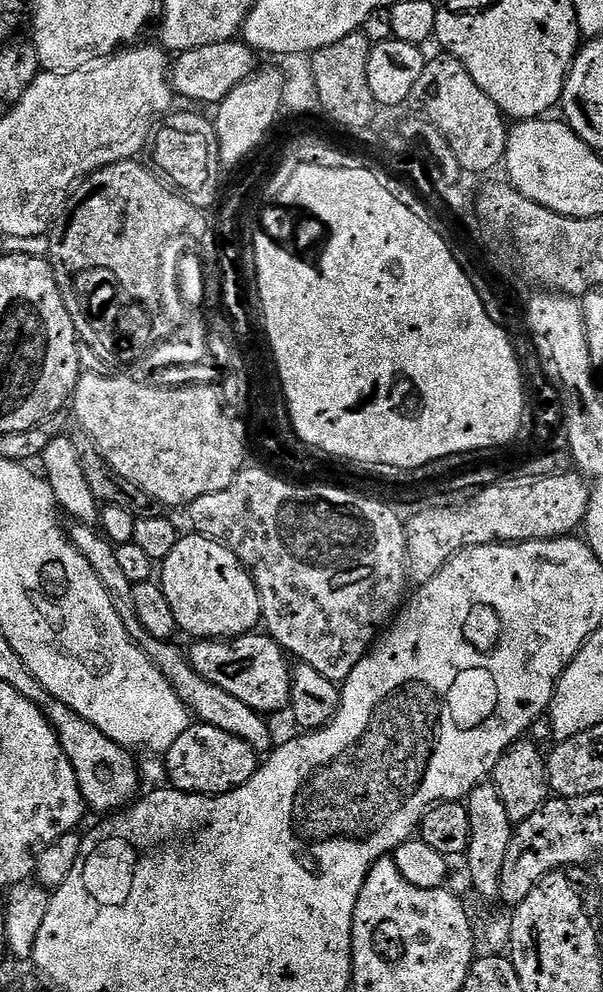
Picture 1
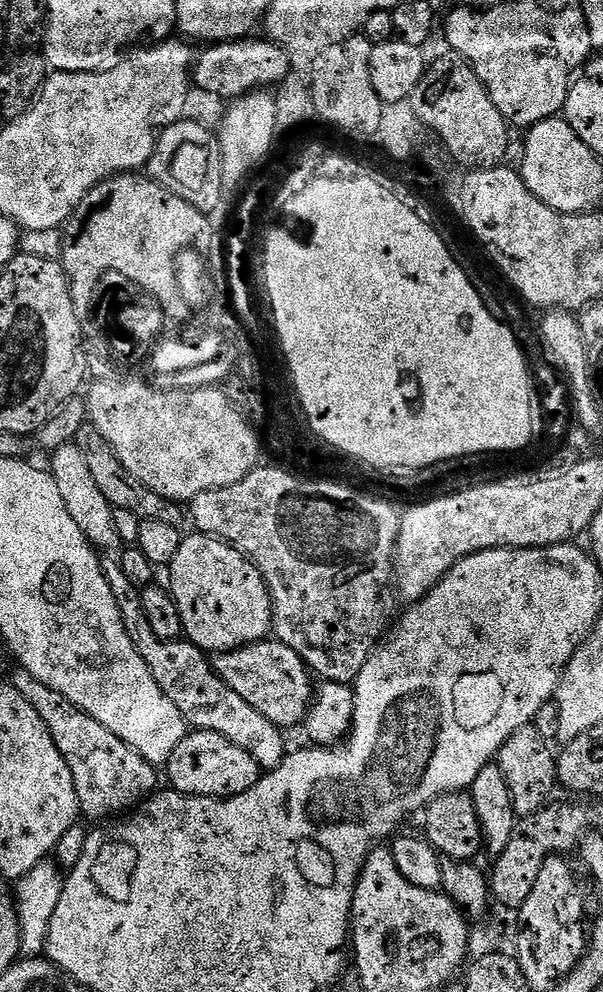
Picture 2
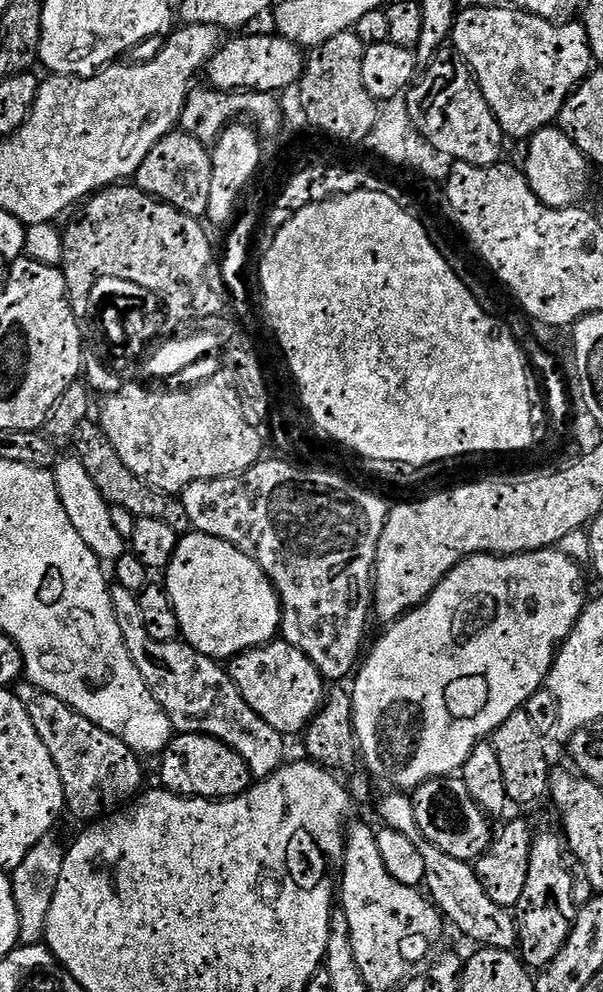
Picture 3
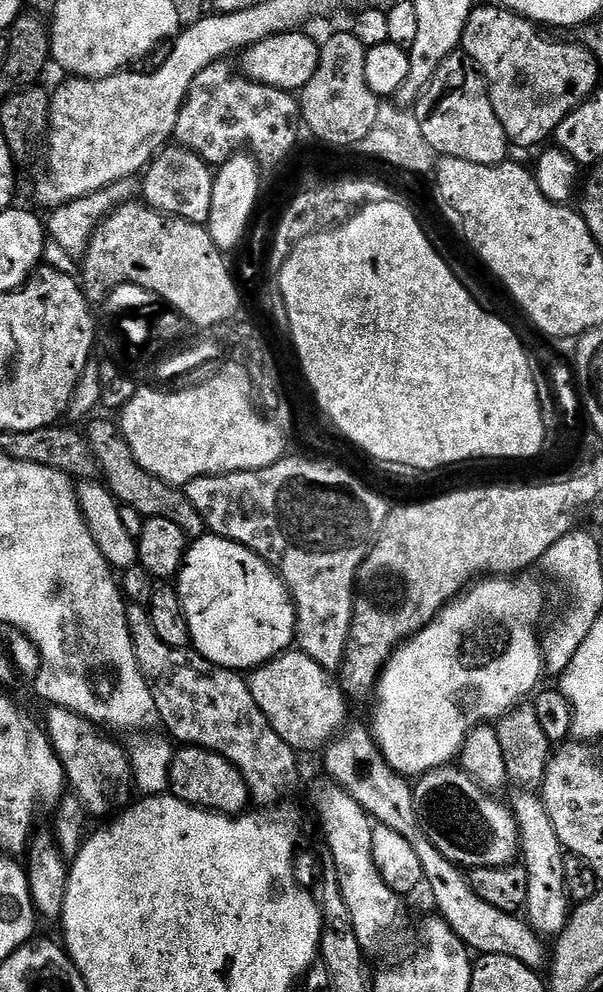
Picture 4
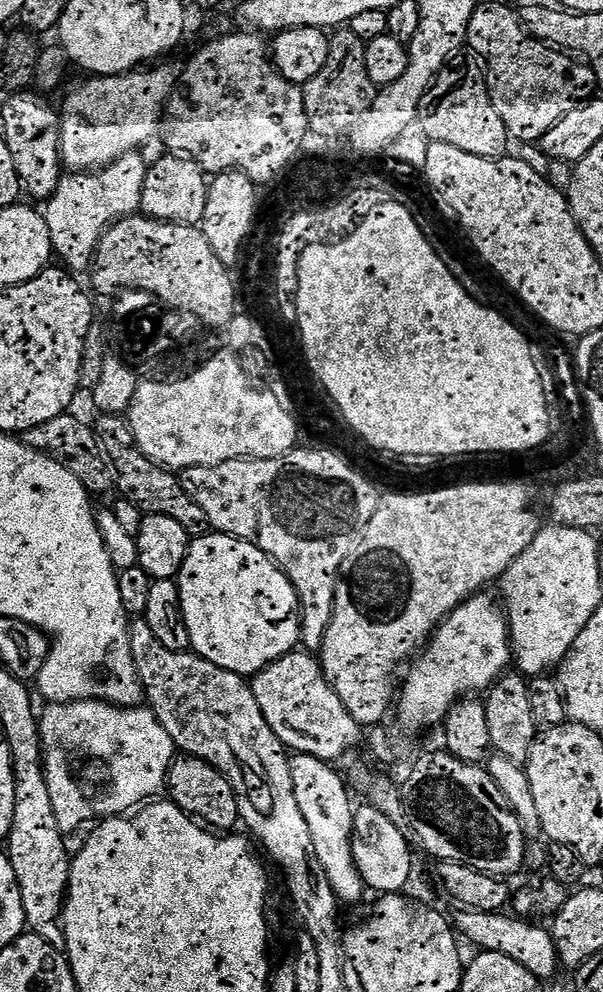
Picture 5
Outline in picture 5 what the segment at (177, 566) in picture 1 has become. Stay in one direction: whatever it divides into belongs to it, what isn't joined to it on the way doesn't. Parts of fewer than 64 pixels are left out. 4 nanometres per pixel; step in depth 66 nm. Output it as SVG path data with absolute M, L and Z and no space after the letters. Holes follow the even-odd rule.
M213 531L211 535L200 536L197 540L195 537L189 543L186 562L178 577L180 605L190 634L190 648L202 659L214 662L214 666L222 666L222 670L251 678L301 643L300 599L288 575L275 560L258 550L258 546L224 532Z

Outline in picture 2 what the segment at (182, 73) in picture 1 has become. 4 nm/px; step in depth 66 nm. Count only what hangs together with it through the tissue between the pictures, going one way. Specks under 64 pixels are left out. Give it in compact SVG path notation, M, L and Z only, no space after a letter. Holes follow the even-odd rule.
M241 38L227 42L216 42L204 53L197 55L194 67L190 72L190 80L196 84L208 96L217 96L223 102L231 102L239 99L249 92L267 89L270 85L283 85L288 74L288 53L279 44L273 44L267 38L252 40L253 38Z

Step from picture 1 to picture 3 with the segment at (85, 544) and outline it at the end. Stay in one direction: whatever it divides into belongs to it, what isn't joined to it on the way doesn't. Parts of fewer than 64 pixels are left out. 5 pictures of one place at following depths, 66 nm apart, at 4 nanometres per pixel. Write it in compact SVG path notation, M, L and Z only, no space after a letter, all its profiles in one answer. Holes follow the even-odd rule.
M117 582L111 585L111 590L126 648L130 650L142 678L146 678L154 698L166 710L173 729L180 734L213 736L215 740L220 740L248 763L253 777L267 778L283 768L286 763L285 737L261 716L254 714L254 710L250 710L231 675L225 669L223 672L217 661L186 643L163 644L150 638L137 593L126 590L126 586Z

